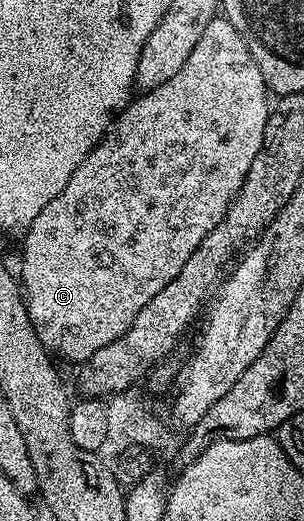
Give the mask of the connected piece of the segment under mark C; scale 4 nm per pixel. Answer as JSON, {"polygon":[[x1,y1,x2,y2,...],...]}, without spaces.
{"polygon":[[214,17,207,25,207,29,203,29,203,37,195,41,195,49,191,49,191,57,183,61,183,69,179,69,175,77,163,81,163,85,138,94,138,99,134,98,114,118,109,130,98,141,91,154,81,162,79,169,75,169,75,173,71,173,71,181,67,181,67,189,63,189,63,193,59,193,55,201,43,205,39,217,35,217,35,221,31,221,31,225,23,233,25,244,21,247,19,282,25,296,25,308,29,320,33,322,33,332,37,335,37,339,45,350,56,356,58,360,61,358,74,365,83,364,96,351,103,349,103,345,111,345,111,341,123,337,135,321,139,309,143,309,143,305,147,305,147,301,151,301,151,297,155,297,155,293,159,293,159,289,163,289,163,285,167,285,167,281,171,281,175,273,183,269,183,265,187,265,187,257,191,257,191,253,199,249,199,241,203,241,203,237,207,237,207,233,211,233,211,229,215,229,215,225,223,221,231,201,240,193,243,181,247,177,247,169,251,169,251,161,255,161,263,145,271,103,264,98,263,73,259,73,259,65,255,65,255,57,251,57,244,41,238,40,237,35,234,34,235,30,235,25,231,25,229,19]]}

